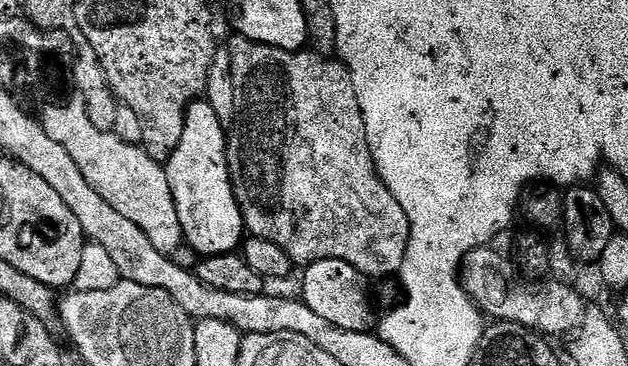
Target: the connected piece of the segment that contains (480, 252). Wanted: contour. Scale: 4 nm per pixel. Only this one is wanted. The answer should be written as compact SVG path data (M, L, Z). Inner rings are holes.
M494 245L469 251L462 258L460 278L468 297L479 311L489 318L491 315L491 320L519 323L527 330L539 332L546 337L569 336L577 332L588 314L588 306L582 300L583 292L577 286L566 281L531 281L523 276L509 254L501 255Z

